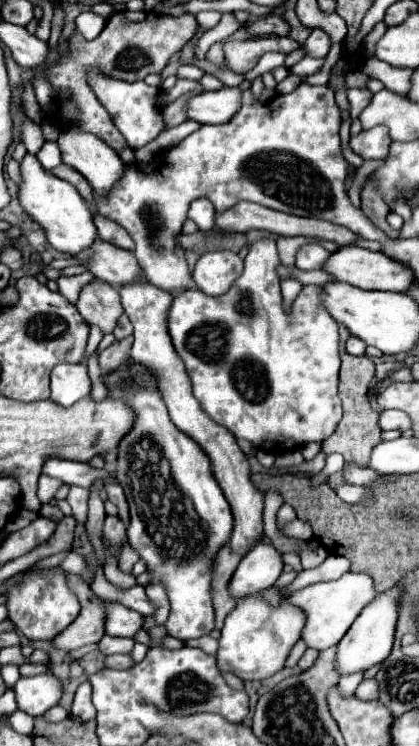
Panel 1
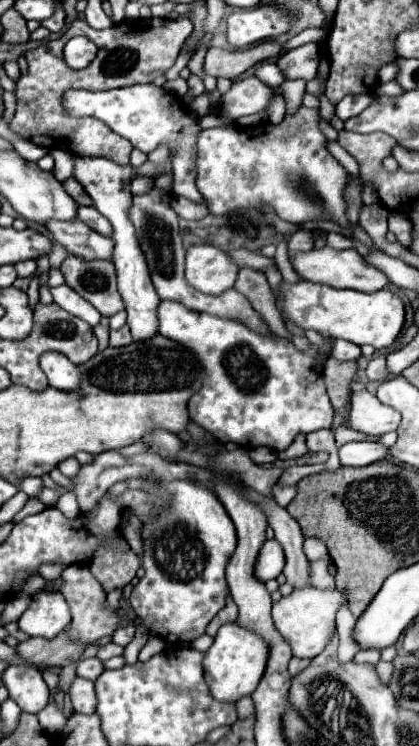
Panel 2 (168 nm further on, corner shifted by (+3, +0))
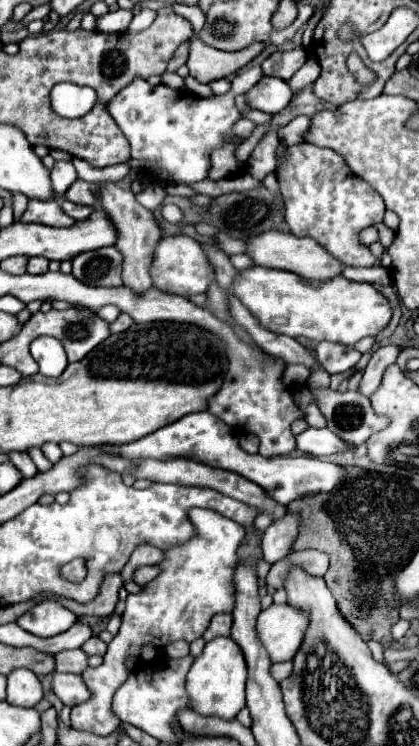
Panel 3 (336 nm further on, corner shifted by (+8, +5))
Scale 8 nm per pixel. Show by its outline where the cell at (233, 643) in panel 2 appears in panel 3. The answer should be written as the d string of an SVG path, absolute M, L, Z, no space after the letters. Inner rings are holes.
M214 638L206 642L204 652L194 660L188 678L186 678L186 692L190 700L190 708L200 716L218 716L222 720L234 720L236 714L244 708L244 686L246 686L246 662L242 660L242 652L230 638Z

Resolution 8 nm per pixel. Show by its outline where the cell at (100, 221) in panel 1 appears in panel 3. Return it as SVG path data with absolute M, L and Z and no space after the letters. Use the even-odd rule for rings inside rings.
M62 200L62 210L70 218L74 218L74 220L86 220L92 214L92 208L90 206L80 206L80 204L74 204L70 200Z

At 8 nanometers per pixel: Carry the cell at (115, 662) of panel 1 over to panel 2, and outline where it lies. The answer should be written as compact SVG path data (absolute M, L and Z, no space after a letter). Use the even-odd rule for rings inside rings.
M93 657L93 659L81 659L77 663L77 675L79 677L87 677L89 681L95 681L101 673L103 673L103 663L97 657Z

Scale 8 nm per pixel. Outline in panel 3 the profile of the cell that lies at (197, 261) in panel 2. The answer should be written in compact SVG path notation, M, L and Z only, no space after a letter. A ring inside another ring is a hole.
M164 236L164 238L160 238L154 248L150 276L152 276L152 284L156 288L160 288L162 292L170 292L170 294L186 296L186 298L196 296L196 294L204 294L206 286L210 286L210 282L214 278L210 260L206 258L202 246L190 236Z

